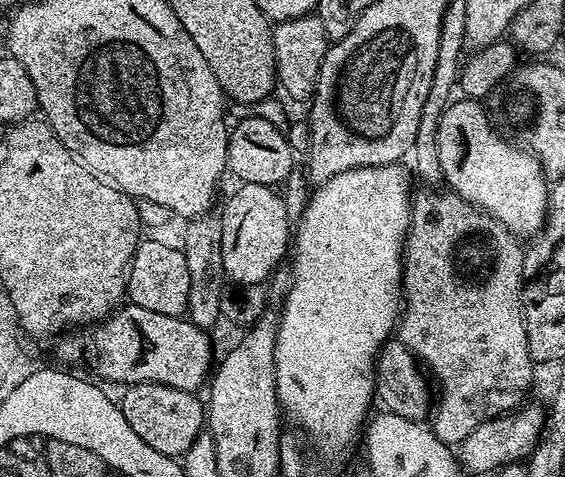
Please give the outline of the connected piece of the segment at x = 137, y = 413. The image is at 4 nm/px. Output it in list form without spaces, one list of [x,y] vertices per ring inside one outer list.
[[[133,384],[124,392],[127,393],[121,399],[121,407],[125,422],[129,422],[133,434],[137,434],[145,446],[153,446],[153,450],[161,454],[182,458],[204,431],[205,404],[196,393],[164,384]]]

